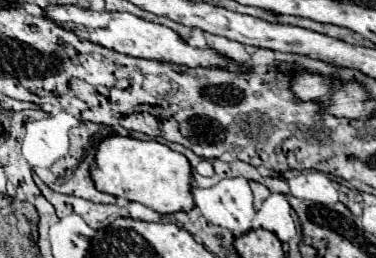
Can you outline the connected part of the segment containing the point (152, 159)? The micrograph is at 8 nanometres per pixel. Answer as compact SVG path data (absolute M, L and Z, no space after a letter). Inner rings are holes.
M112 135L100 141L96 165L90 169L90 173L98 191L142 203L162 215L190 211L194 207L190 161L182 153L172 151L158 141L138 141L132 137Z

